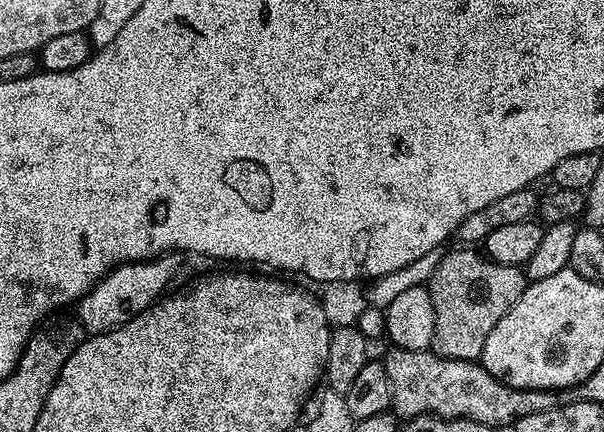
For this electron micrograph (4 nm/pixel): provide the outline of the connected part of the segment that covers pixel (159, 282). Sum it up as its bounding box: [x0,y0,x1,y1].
[77,254,180,333]

